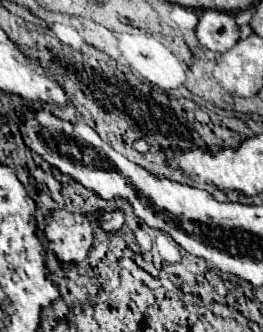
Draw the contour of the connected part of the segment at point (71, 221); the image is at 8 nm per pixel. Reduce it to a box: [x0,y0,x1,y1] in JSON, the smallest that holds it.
[42,209,124,265]

